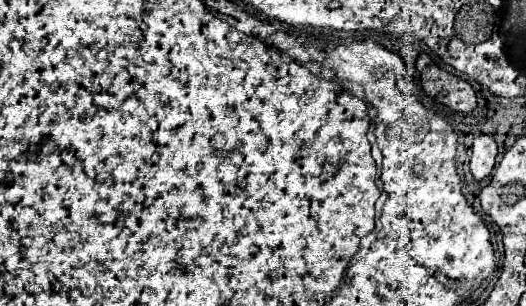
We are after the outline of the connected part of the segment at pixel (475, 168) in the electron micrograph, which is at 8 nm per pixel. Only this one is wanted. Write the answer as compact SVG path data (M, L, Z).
M478 135L472 145L472 157L470 157L470 171L474 179L482 181L490 175L494 169L494 161L498 155L498 147L492 135Z

